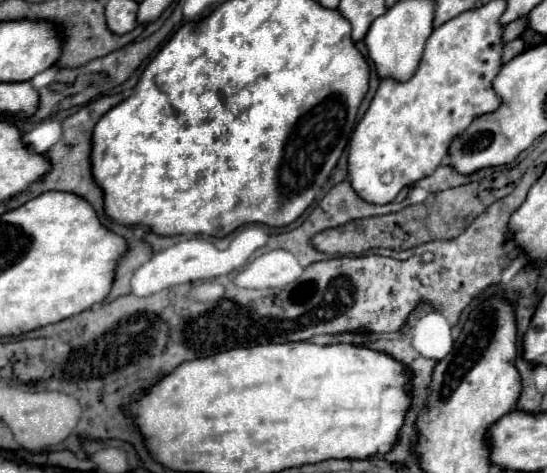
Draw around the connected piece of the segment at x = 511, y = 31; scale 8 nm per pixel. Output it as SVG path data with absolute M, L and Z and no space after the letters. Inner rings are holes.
M521 17L521 19L513 21L513 23L509 23L509 25L503 29L501 41L503 41L503 43L509 43L509 41L517 39L517 37L519 37L523 31L525 31L525 17Z

